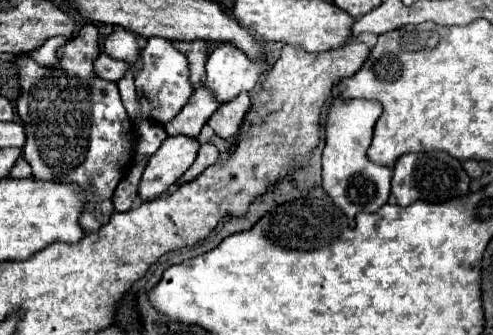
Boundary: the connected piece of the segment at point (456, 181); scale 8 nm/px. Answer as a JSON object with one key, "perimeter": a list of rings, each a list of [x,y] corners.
{"perimeter":[[[422,152],[400,156],[392,174],[392,194],[400,206],[408,206],[416,200],[442,204],[470,192],[470,176],[462,164],[446,152]]]}

